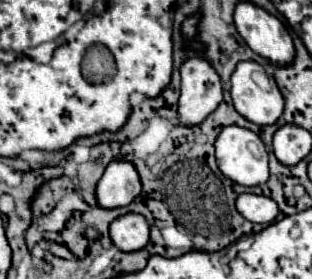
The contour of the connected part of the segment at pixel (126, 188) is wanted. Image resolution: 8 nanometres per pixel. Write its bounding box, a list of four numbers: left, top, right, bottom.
[96,162,142,210]

